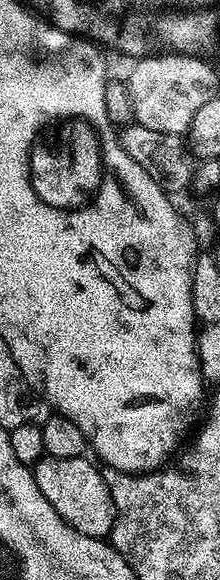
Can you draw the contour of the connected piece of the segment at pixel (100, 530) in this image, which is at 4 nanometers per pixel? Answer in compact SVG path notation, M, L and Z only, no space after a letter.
M46 454L34 465L34 475L46 502L50 502L50 506L54 506L56 513L74 530L101 538L111 533L114 519L112 495L104 481L103 471L99 467L96 469L88 458L54 458Z

